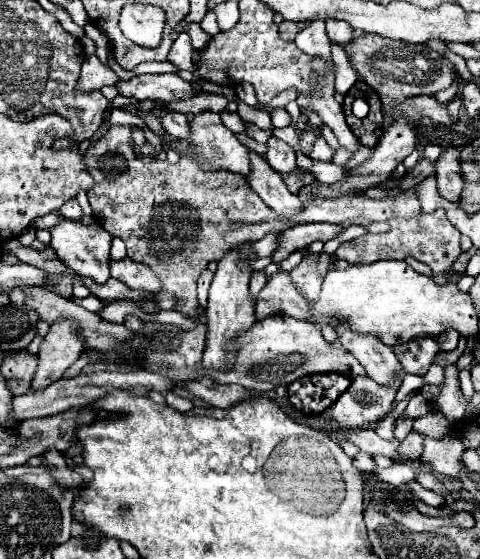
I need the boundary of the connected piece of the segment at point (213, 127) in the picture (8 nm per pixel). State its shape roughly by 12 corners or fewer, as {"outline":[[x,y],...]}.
{"outline":[[211,111],[189,121],[191,137],[161,137],[205,171],[249,175],[249,149]]}

